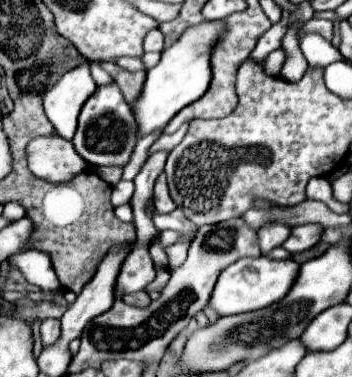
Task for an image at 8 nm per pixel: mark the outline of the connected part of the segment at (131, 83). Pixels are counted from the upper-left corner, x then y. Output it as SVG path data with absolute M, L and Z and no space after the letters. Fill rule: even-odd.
M103 62L101 68L111 74L111 78L113 78L115 84L121 88L121 92L123 92L123 96L125 96L127 102L133 102L133 100L139 96L141 86L143 86L143 82L145 82L145 72L143 72L143 70L139 70L139 72L129 72L129 70L119 68L119 66L113 64L113 62Z

